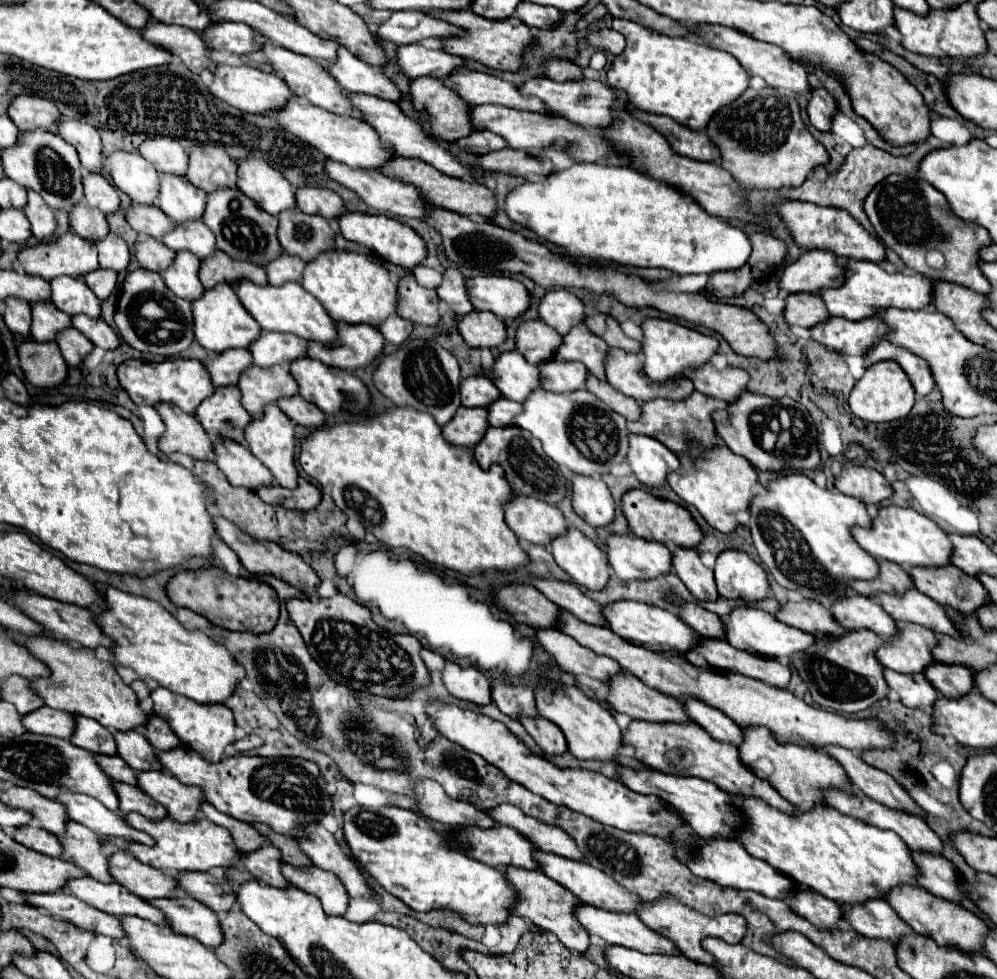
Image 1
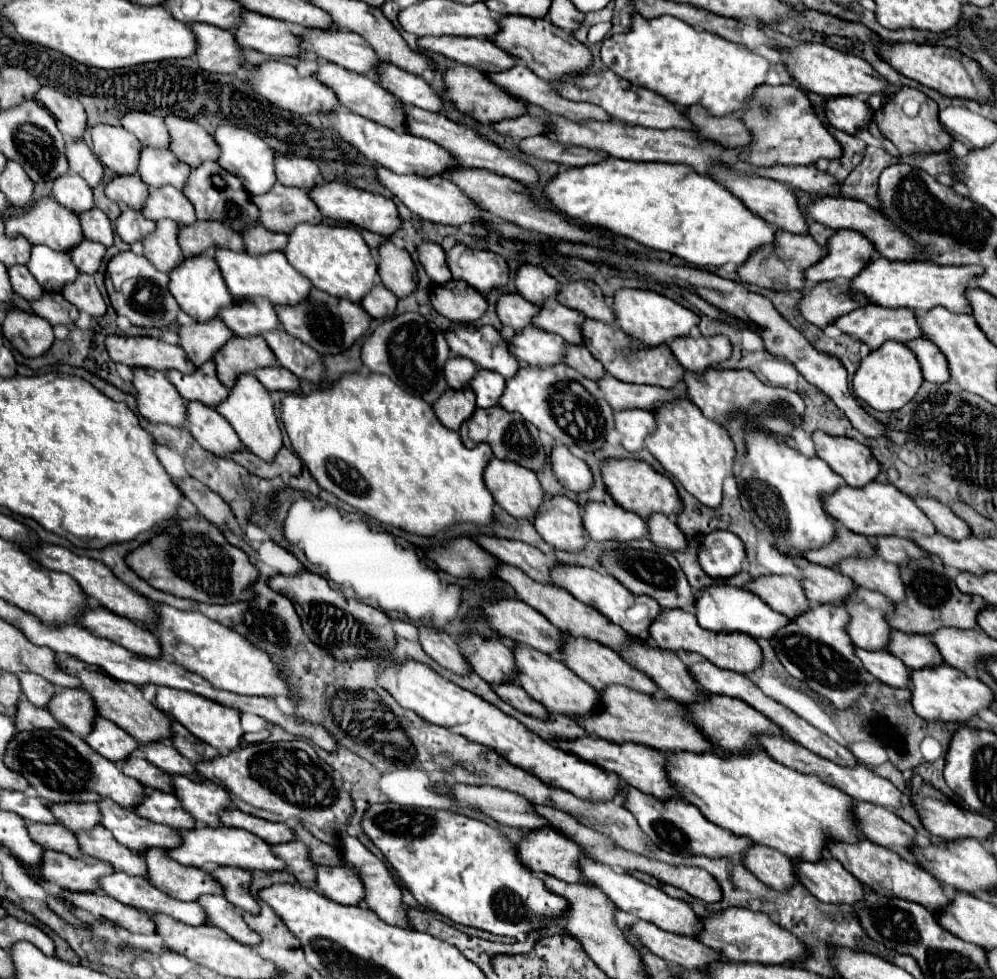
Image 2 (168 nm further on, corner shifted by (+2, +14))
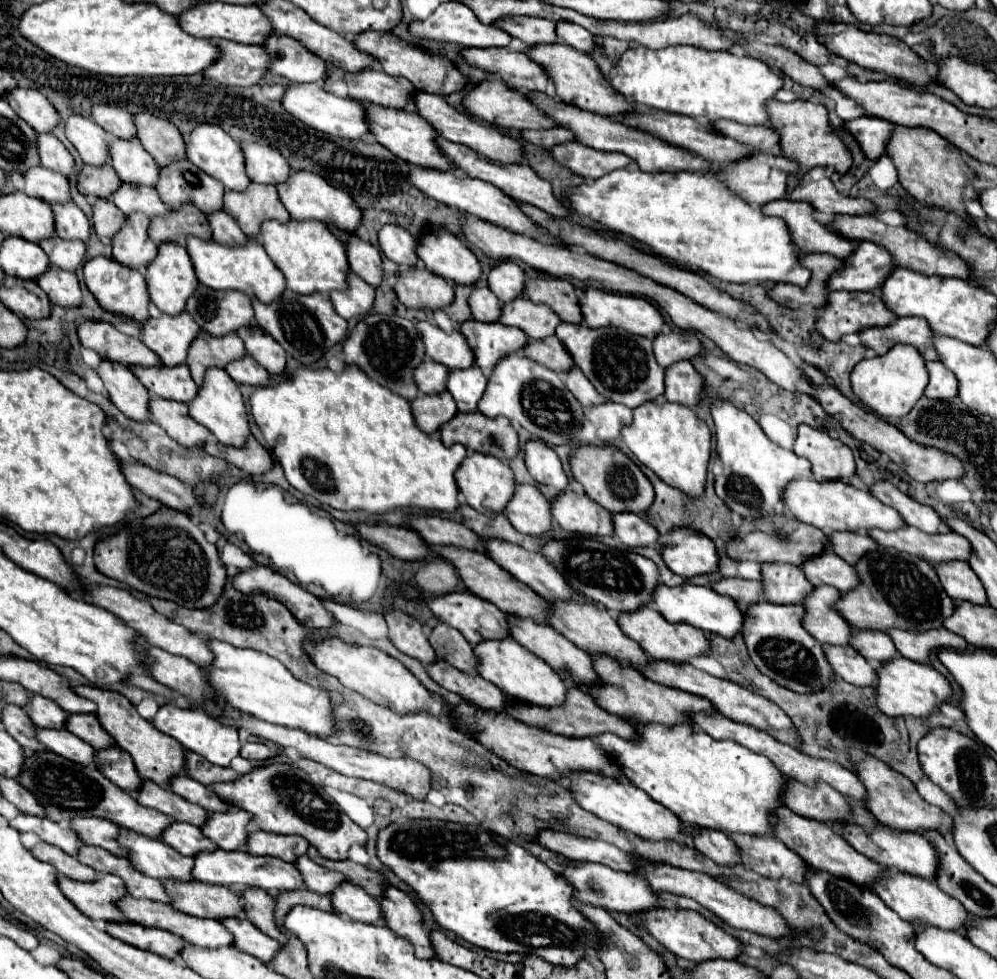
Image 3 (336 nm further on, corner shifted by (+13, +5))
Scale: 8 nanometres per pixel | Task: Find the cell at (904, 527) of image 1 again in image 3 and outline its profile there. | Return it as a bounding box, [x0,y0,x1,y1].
[781,477,905,533]

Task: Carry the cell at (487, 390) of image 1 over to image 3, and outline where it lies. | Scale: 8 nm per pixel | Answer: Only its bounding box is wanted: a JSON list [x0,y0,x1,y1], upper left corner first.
[413,359,449,395]

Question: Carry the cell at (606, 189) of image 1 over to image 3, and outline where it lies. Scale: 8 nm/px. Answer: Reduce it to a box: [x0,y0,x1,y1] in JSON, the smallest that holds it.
[567,169,811,287]

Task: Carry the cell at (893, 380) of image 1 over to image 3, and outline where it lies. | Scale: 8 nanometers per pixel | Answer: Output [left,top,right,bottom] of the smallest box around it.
[851,345,929,417]

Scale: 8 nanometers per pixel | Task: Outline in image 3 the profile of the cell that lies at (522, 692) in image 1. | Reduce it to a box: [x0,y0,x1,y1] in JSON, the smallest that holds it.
[429,623,477,673]

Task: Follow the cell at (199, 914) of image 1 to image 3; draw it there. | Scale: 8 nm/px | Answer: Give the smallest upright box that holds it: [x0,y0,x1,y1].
[223,919,281,963]

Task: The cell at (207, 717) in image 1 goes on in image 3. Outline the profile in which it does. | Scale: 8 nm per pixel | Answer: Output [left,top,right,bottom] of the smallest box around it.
[153,703,241,767]

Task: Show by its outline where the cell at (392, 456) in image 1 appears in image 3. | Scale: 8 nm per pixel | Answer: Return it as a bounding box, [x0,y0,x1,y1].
[249,365,465,513]

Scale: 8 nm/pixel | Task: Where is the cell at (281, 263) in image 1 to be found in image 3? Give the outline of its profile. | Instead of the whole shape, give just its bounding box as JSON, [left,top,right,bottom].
[207,211,247,247]

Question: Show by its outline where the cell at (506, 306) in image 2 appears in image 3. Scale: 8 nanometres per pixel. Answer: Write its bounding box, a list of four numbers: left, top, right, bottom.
[469,287,501,321]

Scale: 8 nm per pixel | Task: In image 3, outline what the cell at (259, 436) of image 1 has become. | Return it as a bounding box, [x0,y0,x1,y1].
[187,367,251,447]

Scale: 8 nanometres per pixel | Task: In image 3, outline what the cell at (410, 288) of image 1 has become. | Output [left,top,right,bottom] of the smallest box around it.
[347,233,381,285]

